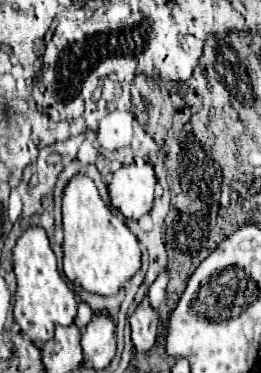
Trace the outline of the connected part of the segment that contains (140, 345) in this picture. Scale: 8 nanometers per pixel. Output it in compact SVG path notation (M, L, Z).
M142 301L134 315L130 315L130 331L132 331L132 345L134 351L144 353L148 351L156 341L156 329L158 329L158 313L150 307L148 301Z

